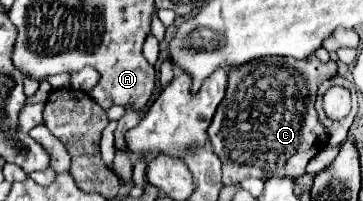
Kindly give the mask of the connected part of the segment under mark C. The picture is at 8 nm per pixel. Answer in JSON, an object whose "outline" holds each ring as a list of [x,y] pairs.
{"outline":[[[314,54],[304,60],[260,58],[228,72],[228,90],[208,128],[212,150],[222,162],[222,182],[240,184],[244,178],[298,178],[308,162],[326,146],[314,102],[318,86],[338,74],[336,62],[320,62]]]}

